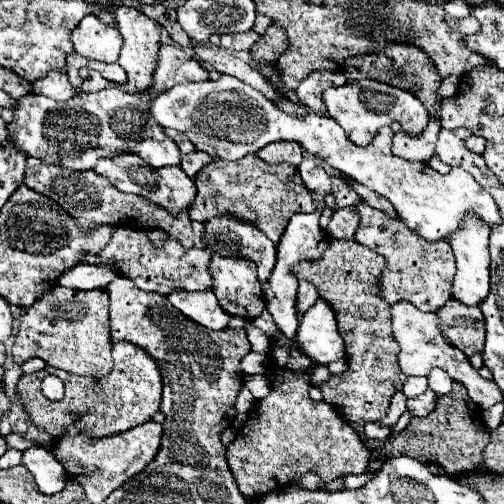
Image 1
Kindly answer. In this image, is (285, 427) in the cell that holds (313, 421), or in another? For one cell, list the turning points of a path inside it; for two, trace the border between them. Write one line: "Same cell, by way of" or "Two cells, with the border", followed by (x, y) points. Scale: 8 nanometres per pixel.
Same cell, by way of (301, 431)

